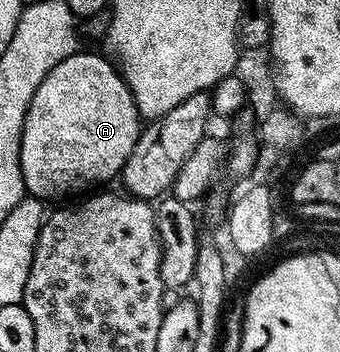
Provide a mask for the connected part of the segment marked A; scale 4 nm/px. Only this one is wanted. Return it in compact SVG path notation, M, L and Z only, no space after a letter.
M78 51L76 53L72 53L70 57L64 57L64 59L55 67L51 67L51 72L47 74L47 79L43 79L43 83L39 83L39 91L35 91L35 95L31 95L31 107L27 107L27 119L23 123L23 139L21 140L21 170L23 171L23 183L25 184L26 194L30 197L35 197L40 200L42 203L50 203L49 201L57 201L60 197L69 197L72 193L81 193L84 194L86 191L96 190L98 187L96 185L101 185L104 181L109 181L118 176L120 174L121 168L123 167L123 163L127 163L127 155L131 155L131 147L135 147L135 143L139 139L139 135L141 134L141 130L143 128L143 118L140 113L137 111L137 104L135 103L135 99L131 95L131 91L127 87L127 83L121 77L121 71L117 68L116 64L108 56L102 55L100 57L97 53L84 53L84 51Z

